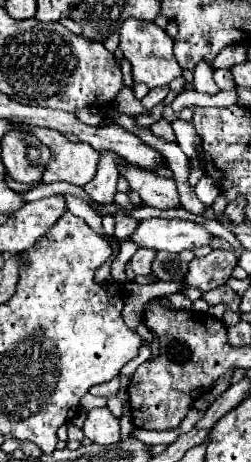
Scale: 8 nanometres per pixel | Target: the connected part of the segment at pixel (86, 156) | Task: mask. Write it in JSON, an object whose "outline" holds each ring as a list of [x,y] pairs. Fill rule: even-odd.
{"outline":[[[37,126],[27,128],[51,150],[51,160],[43,172],[41,182],[51,184],[63,180],[77,186],[85,186],[95,176],[99,152],[93,150],[89,144],[71,142],[57,130]]]}

